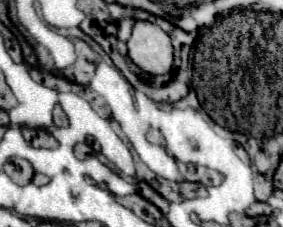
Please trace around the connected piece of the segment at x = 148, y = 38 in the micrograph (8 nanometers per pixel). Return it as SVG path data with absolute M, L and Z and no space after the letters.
M136 22L128 38L128 56L144 72L156 76L172 70L172 42L170 36L152 22Z

